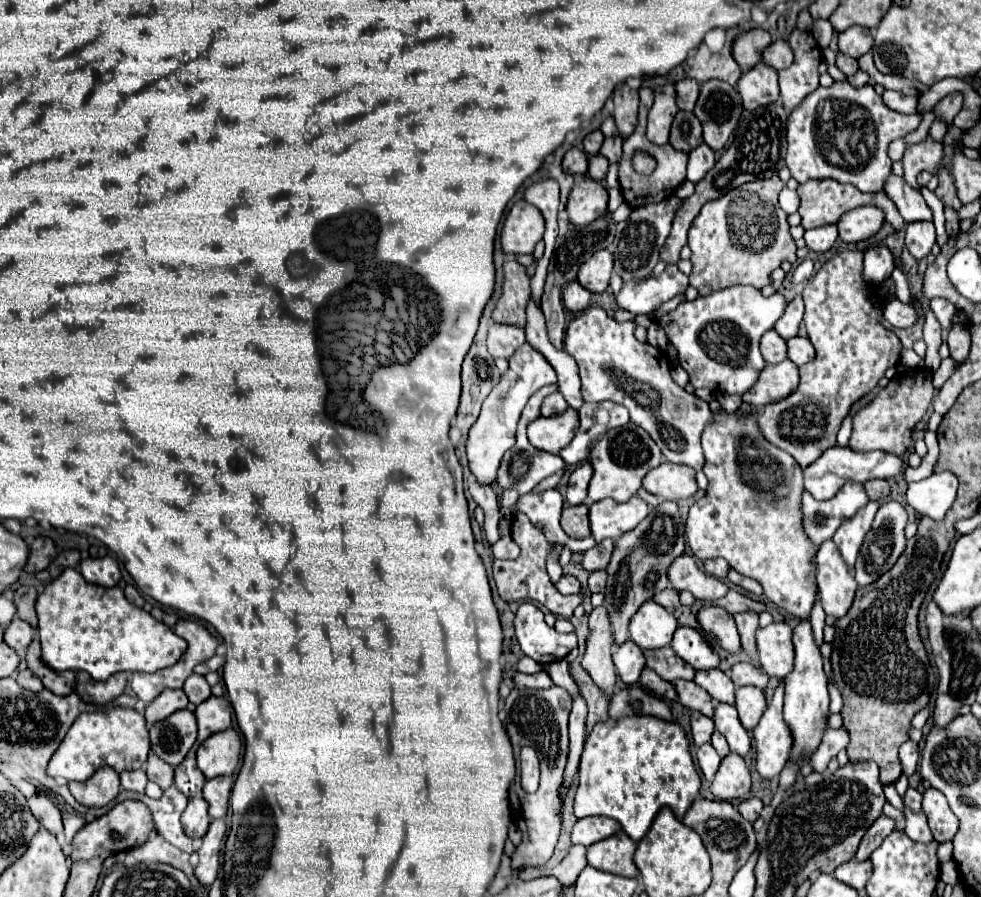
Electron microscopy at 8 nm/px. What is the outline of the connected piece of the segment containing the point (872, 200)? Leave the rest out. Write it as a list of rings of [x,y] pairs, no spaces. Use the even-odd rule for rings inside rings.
[[[810,180],[806,184],[800,184],[798,186],[798,196],[800,196],[800,208],[798,208],[798,214],[802,216],[802,226],[808,230],[808,228],[816,228],[816,226],[822,226],[822,224],[836,224],[838,218],[852,210],[852,208],[858,208],[858,206],[866,206],[866,204],[874,204],[878,206],[880,210],[884,210],[886,214],[886,222],[890,222],[894,226],[896,232],[900,232],[904,228],[904,220],[898,212],[898,208],[894,206],[894,202],[884,194],[884,192],[878,192],[878,194],[864,194],[864,192],[858,192],[858,188],[850,186],[850,184],[838,184],[836,180]]]

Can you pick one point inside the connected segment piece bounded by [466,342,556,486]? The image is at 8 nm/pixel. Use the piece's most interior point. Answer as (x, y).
(494, 432)

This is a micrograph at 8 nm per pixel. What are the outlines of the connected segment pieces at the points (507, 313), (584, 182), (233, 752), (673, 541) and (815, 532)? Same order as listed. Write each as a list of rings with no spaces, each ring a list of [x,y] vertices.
[[[516,260],[506,262],[502,296],[492,312],[492,318],[496,322],[524,326],[528,298],[530,298],[530,278],[526,274],[526,268],[520,266]]]
[[[584,176],[572,186],[566,210],[574,226],[586,226],[592,224],[598,216],[602,216],[606,206],[608,206],[606,188],[600,182],[594,182],[588,176]]]
[[[234,728],[216,732],[214,736],[206,738],[202,746],[198,748],[196,752],[198,768],[208,780],[214,776],[222,776],[222,774],[230,776],[238,766],[240,750],[242,750],[242,742]]]
[[[660,502],[632,532],[626,532],[626,536],[618,538],[612,560],[606,568],[608,584],[604,590],[604,606],[610,616],[614,646],[624,644],[630,638],[628,622],[638,608],[656,592],[668,588],[666,570],[680,554],[684,554],[684,520],[676,502]]]
[[[848,482],[840,488],[840,492],[828,502],[816,502],[808,492],[802,496],[802,514],[804,514],[804,530],[814,544],[822,544],[832,538],[838,526],[854,516],[862,506],[866,506],[868,496],[864,486],[858,482]]]

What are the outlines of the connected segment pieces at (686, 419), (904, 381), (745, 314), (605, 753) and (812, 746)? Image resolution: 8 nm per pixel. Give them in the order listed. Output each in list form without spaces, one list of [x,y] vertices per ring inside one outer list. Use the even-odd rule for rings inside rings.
[[[588,306],[568,324],[564,350],[576,360],[582,378],[582,396],[586,402],[612,400],[630,412],[630,420],[638,424],[658,444],[668,462],[686,464],[702,470],[704,452],[700,434],[712,418],[708,404],[680,388],[670,376],[670,364],[660,348],[634,338],[634,322],[616,322],[604,308]]]
[[[914,370],[914,374],[916,376],[912,378],[902,374],[892,378],[890,384],[884,390],[880,390],[878,396],[852,418],[852,438],[850,438],[852,450],[856,452],[882,450],[896,456],[902,456],[908,450],[908,446],[912,444],[912,428],[926,414],[934,396],[932,374],[928,370]]]
[[[732,286],[708,296],[698,296],[694,302],[680,304],[676,310],[654,318],[654,322],[664,328],[670,344],[678,352],[678,362],[688,372],[694,388],[742,396],[754,386],[766,366],[758,348],[760,338],[774,328],[784,314],[786,304],[788,302],[780,292],[766,298],[758,288]]]
[[[628,716],[620,720],[606,720],[596,724],[584,744],[580,758],[580,784],[574,798],[574,816],[608,816],[616,820],[622,830],[634,840],[642,840],[648,832],[654,816],[662,806],[668,806],[674,816],[682,818],[700,790],[700,776],[690,756],[690,744],[686,732],[676,722],[658,720],[654,716]]]
[[[800,620],[794,626],[794,634],[792,634],[792,642],[794,642],[794,652],[796,652],[796,660],[794,660],[794,670],[784,678],[784,720],[790,726],[792,734],[794,734],[794,748],[792,748],[792,756],[800,758],[804,756],[806,760],[810,758],[810,754],[818,748],[820,738],[826,730],[826,714],[828,714],[828,680],[822,668],[822,656],[820,656],[820,648],[814,642],[812,636],[812,628],[808,620]]]

